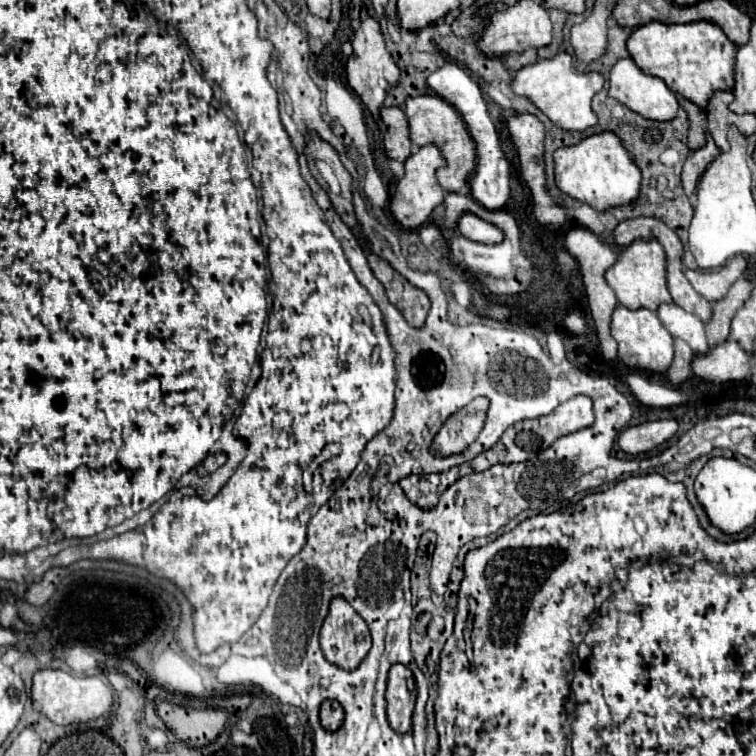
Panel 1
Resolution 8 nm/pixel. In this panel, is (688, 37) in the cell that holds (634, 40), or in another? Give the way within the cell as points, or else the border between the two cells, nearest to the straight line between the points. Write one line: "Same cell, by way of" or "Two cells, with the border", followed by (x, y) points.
Same cell, by way of (661, 39)

